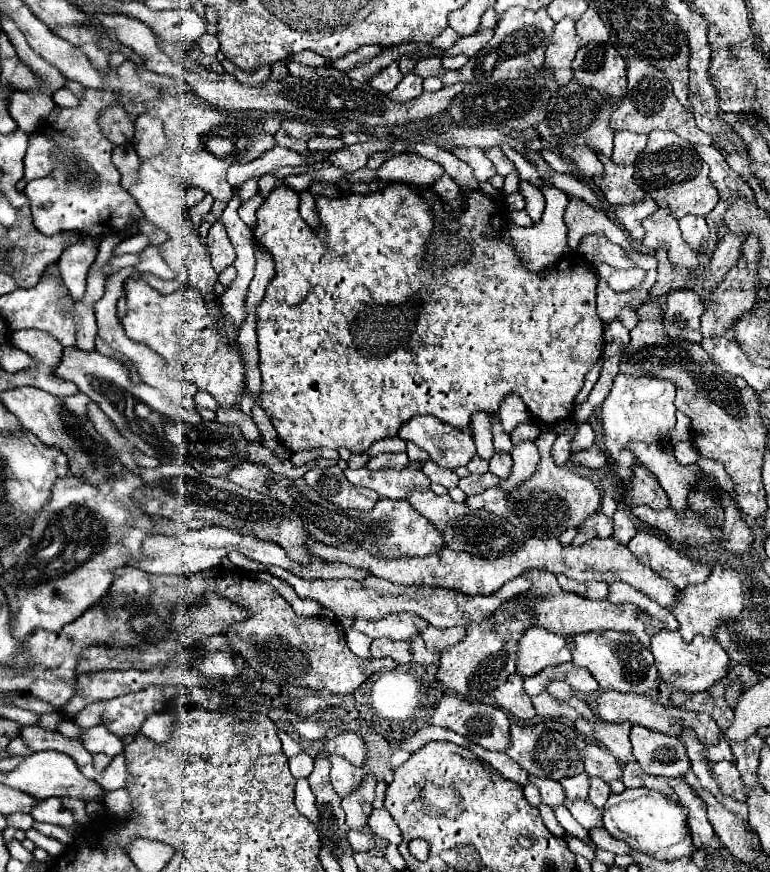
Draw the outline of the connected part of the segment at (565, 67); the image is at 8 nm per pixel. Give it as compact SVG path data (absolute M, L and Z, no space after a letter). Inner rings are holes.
M563 18L555 24L553 38L547 48L545 64L555 68L555 80L559 86L565 86L569 80L573 80L571 74L571 62L575 58L579 46L579 36L575 34L575 22L573 18Z

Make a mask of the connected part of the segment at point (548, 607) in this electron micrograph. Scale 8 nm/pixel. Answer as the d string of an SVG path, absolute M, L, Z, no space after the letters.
M529 570L525 572L533 586L527 594L541 594L545 596L543 602L535 602L533 612L537 618L537 626L543 626L551 632L559 632L559 634L567 634L567 636L575 636L575 634L591 634L591 632L605 632L605 630L617 630L617 632L627 632L633 634L635 638L639 638L643 642L643 646L651 646L651 634L647 632L645 622L641 620L641 610L635 604L613 604L609 600L587 600L583 596L571 594L561 590L561 586L557 584L557 578L551 572L543 572L543 570Z

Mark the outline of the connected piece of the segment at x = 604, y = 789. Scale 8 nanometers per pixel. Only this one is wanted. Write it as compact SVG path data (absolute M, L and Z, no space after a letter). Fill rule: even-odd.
M591 778L591 788L589 788L589 802L595 806L595 808L603 808L607 798L609 798L609 784L603 782L601 778Z

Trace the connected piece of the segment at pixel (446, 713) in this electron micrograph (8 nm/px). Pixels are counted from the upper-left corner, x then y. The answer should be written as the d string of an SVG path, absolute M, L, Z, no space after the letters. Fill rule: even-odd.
M443 696L439 700L439 704L435 706L435 714L429 720L429 724L449 728L449 730L465 736L473 744L479 744L487 750L503 752L509 746L509 718L507 718L507 714L501 708L487 706L481 702L467 702L467 700L461 700L457 696Z

